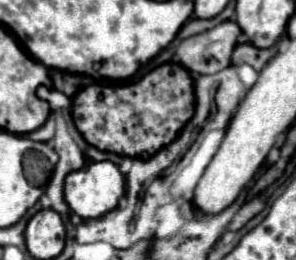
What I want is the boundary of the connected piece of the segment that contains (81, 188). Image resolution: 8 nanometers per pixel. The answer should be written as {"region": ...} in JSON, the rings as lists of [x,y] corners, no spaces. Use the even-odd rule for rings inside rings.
{"region":[[[109,160],[89,162],[81,170],[75,170],[65,178],[65,202],[81,218],[99,218],[101,214],[111,212],[123,194],[125,194],[125,178],[119,172],[119,168]]]}

